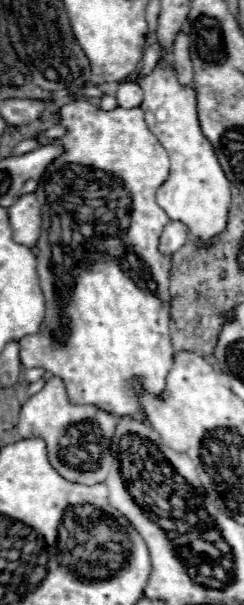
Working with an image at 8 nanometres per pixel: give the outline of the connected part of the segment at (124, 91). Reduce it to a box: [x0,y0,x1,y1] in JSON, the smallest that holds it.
[116,82,142,108]

